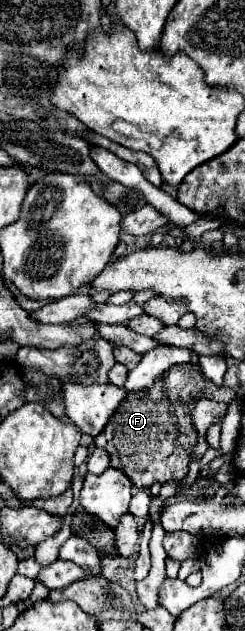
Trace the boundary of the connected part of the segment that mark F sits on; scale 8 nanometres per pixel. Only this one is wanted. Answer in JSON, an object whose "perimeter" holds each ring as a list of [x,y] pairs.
{"perimeter":[[[158,379],[150,391],[130,393],[120,409],[112,415],[104,431],[94,437],[96,447],[102,447],[110,453],[112,467],[126,473],[138,489],[150,487],[156,481],[168,483],[184,479],[188,473],[188,449],[196,443],[196,431],[188,417],[194,401],[186,405],[170,403],[162,395],[162,385],[162,379]]]}

